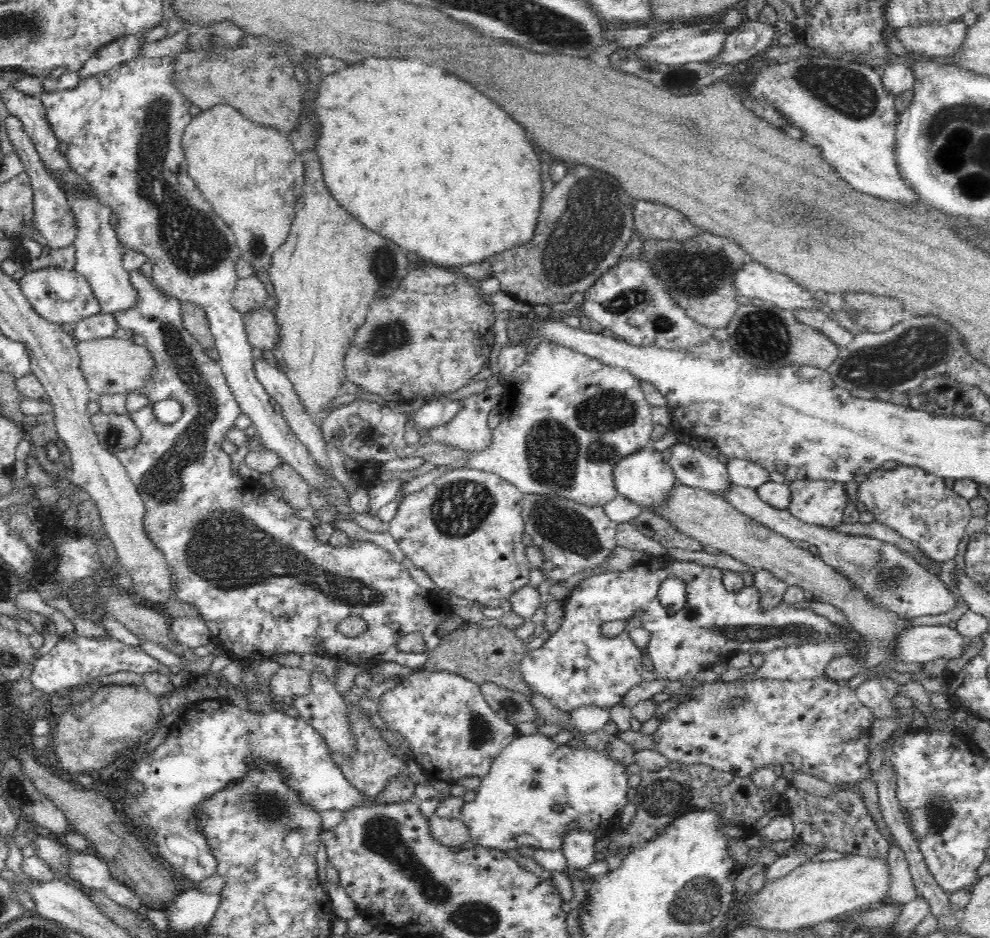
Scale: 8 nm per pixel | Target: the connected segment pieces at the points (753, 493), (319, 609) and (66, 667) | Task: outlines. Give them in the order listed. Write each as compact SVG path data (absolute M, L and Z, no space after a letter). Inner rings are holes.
M732 485L727 499L740 512L766 526L788 539L800 540L814 544L819 548L819 554L838 572L843 573L859 588L870 592L875 600L886 604L894 612L902 612L904 616L930 616L930 614L946 614L952 612L963 596L956 596L948 585L933 572L920 565L908 553L896 545L868 538L868 536L850 536L836 530L807 524L796 518L790 510L778 510L762 502L756 489Z
M139 268L130 271L131 283L133 287L138 291L139 307L135 310L124 311L120 314L116 314L119 325L122 329L132 332L132 334L140 335L145 338L145 347L148 349L148 354L152 357L153 366L152 370L148 374L148 380L141 385L141 388L136 389L135 393L144 394L148 397L148 405L137 412L130 413L129 416L136 426L137 431L141 433L141 438L136 445L128 446L128 448L117 449L114 454L121 464L126 468L130 479L137 486L140 496L145 502L147 508L145 523L148 535L152 538L152 541L163 549L167 556L168 562L172 567L173 575L175 576L176 588L178 588L178 600L184 600L184 602L191 603L201 611L205 623L209 626L211 634L211 642L220 648L230 652L232 656L241 656L242 660L246 660L247 663L272 660L276 658L278 652L296 652L298 654L312 653L312 644L316 642L314 634L319 636L319 640L323 640L323 650L326 652L326 656L331 659L334 656L354 656L356 660L366 661L370 665L370 670L375 666L378 661L397 661L398 664L410 667L413 670L419 670L425 668L429 661L430 655L436 653L439 647L441 638L438 635L434 635L438 626L448 618L454 609L449 603L449 599L445 598L445 595L441 595L438 591L431 591L419 586L413 579L408 570L402 563L397 562L388 550L384 546L376 546L374 542L360 542L360 540L348 540L347 544L343 546L332 546L329 543L322 544L316 538L314 534L315 528L310 521L304 518L298 517L295 510L285 501L285 497L276 496L276 494L270 493L268 488L255 485L254 481L250 481L250 478L244 478L242 474L232 468L232 458L222 449L222 444L230 440L230 432L236 428L236 419L242 413L239 403L234 397L231 385L228 384L227 378L223 373L223 368L220 362L217 362L205 352L203 346L192 336L192 333L184 326L183 314L182 314L182 300L175 296L170 296L169 292L160 288L151 277L151 274L144 274ZM163 400L176 400L182 405L182 416L174 422L174 424L162 424L158 422L156 414L154 414L154 406L156 402L162 402ZM348 616L361 616L366 620L368 624L368 630L364 631L358 636L345 636L337 631L336 626L341 620ZM393 620L397 622L399 627L388 627L388 622ZM412 632L420 632L422 638L425 641L428 649L424 652L404 652L400 648L396 647L396 642L406 636L406 634L412 634Z
M61 637L50 652L41 656L33 664L30 682L34 689L41 690L48 697L69 687L81 687L98 680L98 677L117 671L133 671L138 674L158 671L159 661L147 655L140 646L134 647L118 641L114 637Z

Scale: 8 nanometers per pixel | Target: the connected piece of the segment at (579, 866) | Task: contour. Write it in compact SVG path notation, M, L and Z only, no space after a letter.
M572 831L563 846L563 854L567 859L567 867L571 873L592 868L596 862L597 838L586 831Z

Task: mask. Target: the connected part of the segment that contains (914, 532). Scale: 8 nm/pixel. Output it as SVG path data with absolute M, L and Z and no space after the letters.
M898 465L894 470L875 469L859 484L856 498L872 512L876 522L885 524L912 541L932 560L946 562L956 556L964 532L973 517L969 500L948 488L940 476L919 467Z

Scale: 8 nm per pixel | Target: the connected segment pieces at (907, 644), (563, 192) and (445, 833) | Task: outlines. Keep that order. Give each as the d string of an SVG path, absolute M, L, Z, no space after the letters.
M921 625L919 627L912 627L910 631L904 631L903 635L899 638L899 658L894 660L900 660L902 662L918 662L924 663L929 660L936 660L939 658L946 658L946 660L954 660L954 658L960 658L964 656L966 650L970 650L972 646L972 640L970 636L964 636L957 627L950 628L949 625Z
M576 166L576 168L568 170L568 176L566 176L564 180L556 182L553 190L544 197L535 230L535 238L522 247L513 248L511 251L504 251L499 255L491 256L489 259L493 266L493 276L500 281L500 290L509 295L513 295L519 301L530 302L530 304L546 304L546 306L570 302L570 296L572 296L572 294L576 294L576 292L585 293L590 286L596 282L597 277L608 272L608 268L616 264L617 261L620 261L620 257L622 257L627 244L637 234L635 228L635 204L637 201L638 200L635 198L626 196L626 192L620 188L620 184L618 184L610 174L606 174L606 172L602 172L602 170L592 170L592 168L586 168L586 166Z
M434 814L428 817L430 839L444 847L468 845L468 829L458 818L448 818Z

